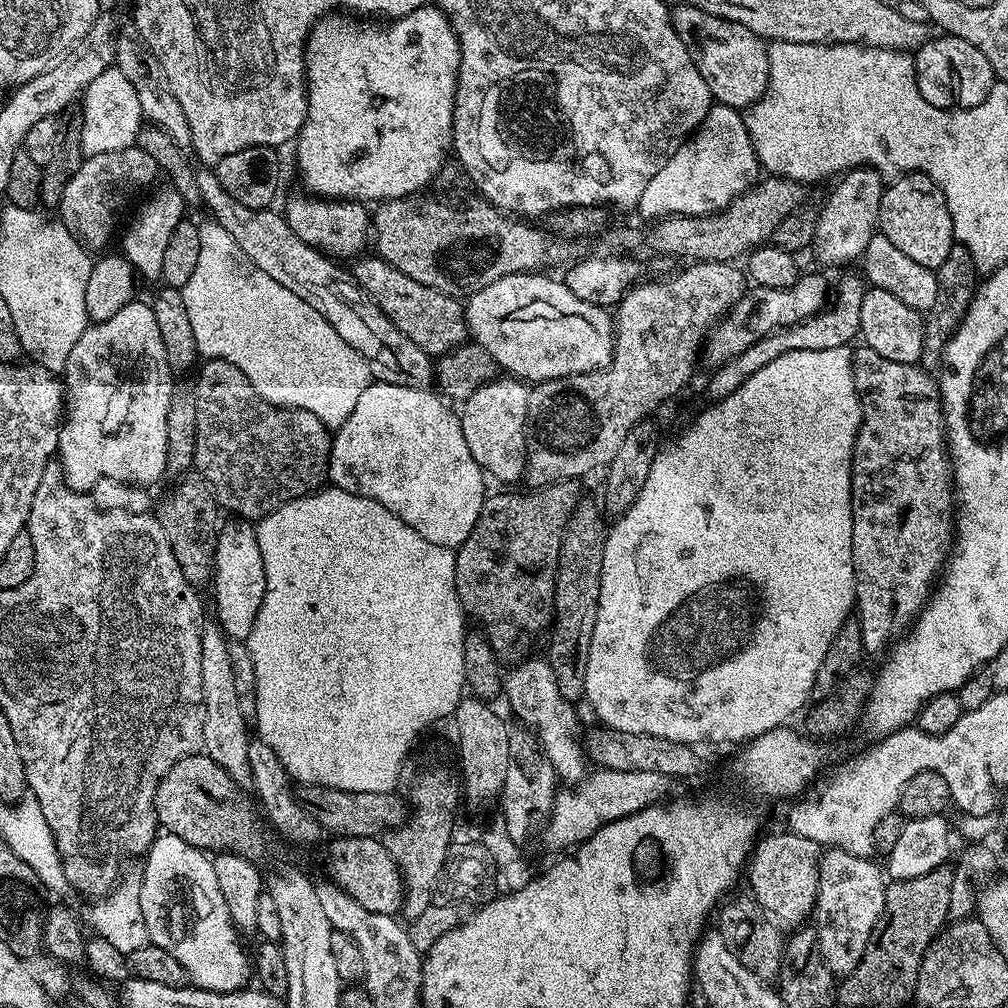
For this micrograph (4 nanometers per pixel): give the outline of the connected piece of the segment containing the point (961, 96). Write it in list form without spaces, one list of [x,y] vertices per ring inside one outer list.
[[[940,34],[929,39],[922,48],[915,49],[914,63],[916,65],[916,85],[930,102],[930,106],[939,108],[973,108],[986,98],[992,88],[994,77],[990,62],[986,62],[986,54],[978,50],[978,46],[970,46],[957,36]]]

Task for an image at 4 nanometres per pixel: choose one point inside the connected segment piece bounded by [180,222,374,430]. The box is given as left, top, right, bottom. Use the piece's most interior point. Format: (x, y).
(288, 351)

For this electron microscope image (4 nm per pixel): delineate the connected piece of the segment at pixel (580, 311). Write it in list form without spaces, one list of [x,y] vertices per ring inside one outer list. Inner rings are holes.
[[[520,272],[507,275],[469,297],[464,309],[465,325],[471,339],[490,354],[497,367],[524,382],[537,384],[606,367],[615,348],[615,323],[611,313],[575,297],[565,281],[544,275],[548,274]]]

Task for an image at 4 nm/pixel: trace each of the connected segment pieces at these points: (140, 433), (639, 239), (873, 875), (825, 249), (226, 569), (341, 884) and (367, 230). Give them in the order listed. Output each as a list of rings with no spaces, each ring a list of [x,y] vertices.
[[[151,303],[127,304],[114,318],[106,318],[106,322],[85,329],[75,342],[62,373],[66,415],[60,426],[58,463],[70,488],[88,494],[100,481],[152,486],[155,480],[165,479],[168,470],[166,414],[174,391],[172,379],[174,373],[167,362],[166,347]]]
[[[768,176],[752,185],[738,199],[730,202],[721,212],[713,212],[710,216],[669,216],[661,218],[651,225],[652,228],[643,236],[640,232],[628,228],[620,232],[616,240],[621,249],[640,248],[645,244],[652,252],[661,252],[664,256],[689,256],[692,262],[718,260],[736,262],[747,257],[753,248],[761,247],[771,241],[772,231],[782,222],[782,218],[790,215],[795,208],[805,203],[805,185],[783,176]]]
[[[828,848],[820,858],[815,911],[818,916],[820,912],[821,920],[815,921],[814,927],[826,966],[840,978],[849,976],[862,962],[866,942],[882,914],[886,876],[876,862],[867,856],[846,854],[841,848]]]
[[[861,166],[845,171],[839,180],[840,185],[825,198],[824,204],[819,205],[818,226],[814,226],[810,252],[824,264],[848,264],[851,260],[859,261],[866,246],[870,246],[870,238],[878,232],[880,203],[886,187],[885,177],[874,168]]]
[[[233,520],[217,533],[213,556],[212,587],[216,600],[217,623],[236,642],[247,641],[252,633],[262,598],[265,597],[265,567],[258,548],[255,527],[245,520]]]
[[[341,836],[331,841],[332,849],[328,852],[328,860],[332,863],[332,876],[337,888],[341,888],[358,906],[370,910],[374,914],[396,916],[404,904],[404,879],[400,877],[400,868],[390,858],[383,843],[375,836],[354,838]]]
[[[312,194],[292,196],[282,207],[284,221],[302,242],[311,248],[319,248],[325,256],[337,261],[351,261],[359,257],[364,247],[369,247],[372,219],[365,205],[360,202],[337,202],[327,198],[317,198]]]

